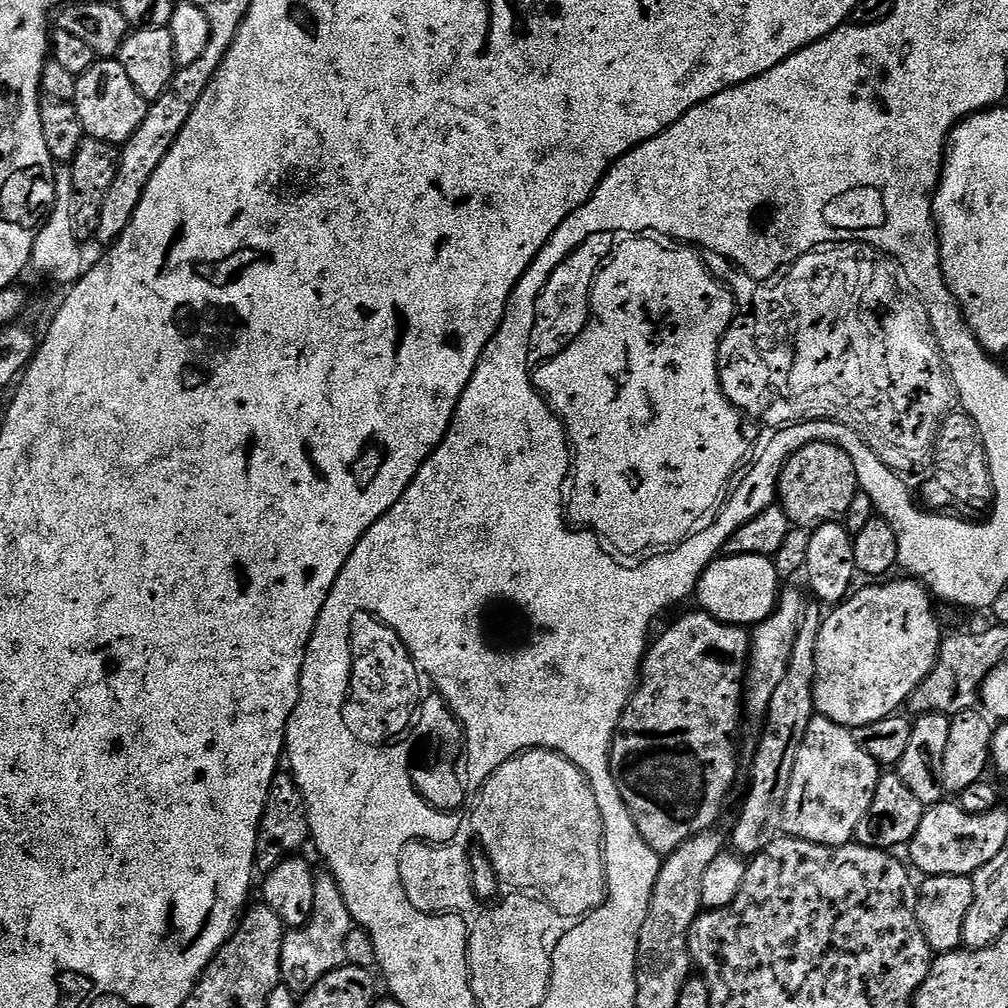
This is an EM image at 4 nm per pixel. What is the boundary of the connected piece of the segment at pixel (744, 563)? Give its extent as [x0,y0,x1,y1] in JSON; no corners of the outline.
[695,556,782,626]

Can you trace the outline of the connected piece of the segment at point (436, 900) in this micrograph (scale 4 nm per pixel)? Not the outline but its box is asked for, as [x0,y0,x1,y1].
[396,836,478,925]

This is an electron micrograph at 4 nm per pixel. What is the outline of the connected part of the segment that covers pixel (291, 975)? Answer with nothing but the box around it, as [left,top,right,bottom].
[280,870,354,994]

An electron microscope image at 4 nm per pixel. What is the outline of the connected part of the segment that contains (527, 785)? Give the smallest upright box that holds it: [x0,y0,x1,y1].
[471,748,608,918]

